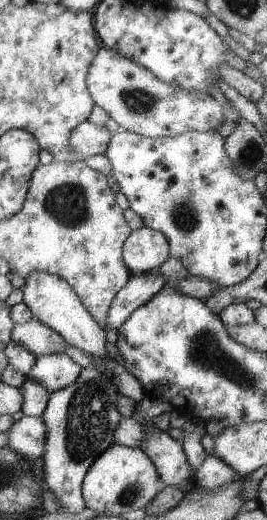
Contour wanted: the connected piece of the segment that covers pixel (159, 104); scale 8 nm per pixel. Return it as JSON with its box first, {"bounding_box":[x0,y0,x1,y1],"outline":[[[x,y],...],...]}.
{"bounding_box":[86,47,224,138],"outline":[[[100,47],[91,60],[86,86],[95,103],[88,119],[134,134],[154,138],[173,137],[187,130],[215,132],[224,121],[222,105],[209,94],[184,94],[150,69],[109,48]]]}

